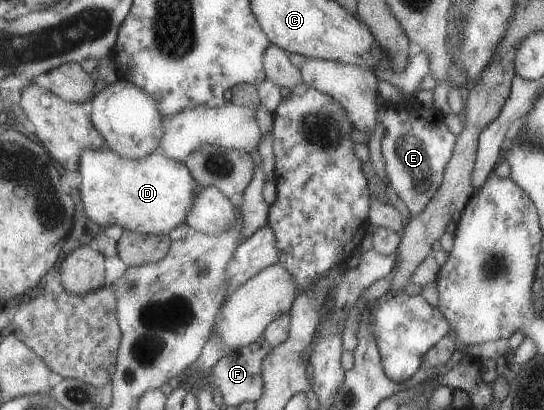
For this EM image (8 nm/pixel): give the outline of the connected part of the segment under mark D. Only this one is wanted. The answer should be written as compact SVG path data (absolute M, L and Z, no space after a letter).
M109 148L85 149L78 160L78 172L83 210L102 230L117 225L134 233L167 235L172 228L186 222L199 188L181 161L174 161L157 150L142 159L128 159Z

